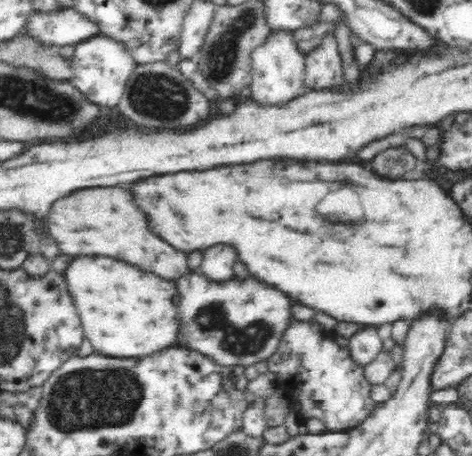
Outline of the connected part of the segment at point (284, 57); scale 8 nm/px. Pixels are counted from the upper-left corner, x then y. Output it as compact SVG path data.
M290 29L272 30L262 45L251 53L251 99L262 105L282 105L304 94L308 88L305 73L308 65L308 53L301 49L296 33Z

